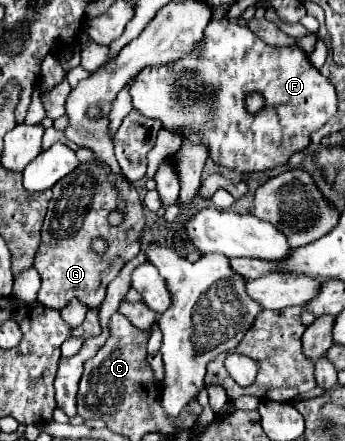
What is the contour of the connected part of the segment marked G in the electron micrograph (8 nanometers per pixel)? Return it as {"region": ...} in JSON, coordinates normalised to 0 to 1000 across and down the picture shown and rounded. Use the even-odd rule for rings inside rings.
{"region":[[[238,370],[226,388],[191,397],[151,424],[151,451],[139,460],[139,483],[122,510],[122,546],[99,587],[99,605],[122,628],[122,651],[110,660],[110,687],[151,701],[180,701],[209,673],[255,687],[255,696],[284,696],[307,669],[313,642],[342,624],[371,587],[406,574],[400,537],[417,515],[417,483],[400,438],[377,424],[365,406],[319,392],[301,370]],[[330,410],[342,410],[342,433],[330,433]],[[319,483],[359,483],[348,510],[319,510]],[[272,542],[301,542],[313,565],[278,574],[267,565]]]}

